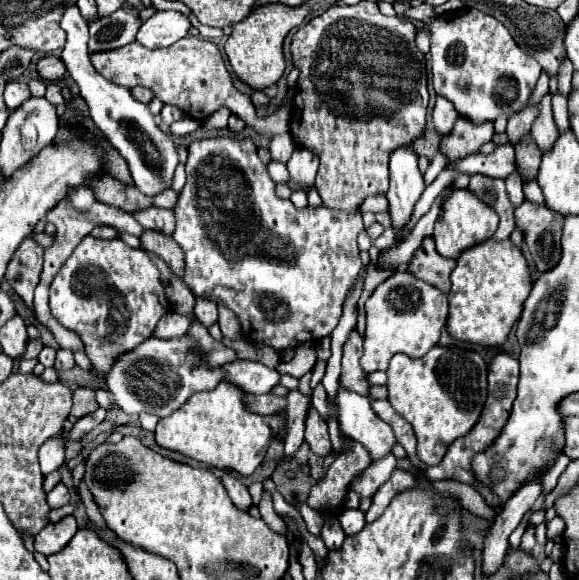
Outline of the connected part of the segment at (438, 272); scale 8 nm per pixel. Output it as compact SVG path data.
M428 237L422 241L422 245L416 249L412 263L410 263L410 273L442 293L450 291L450 273L456 267L456 261L452 259L442 259L438 251L434 249L434 241Z

